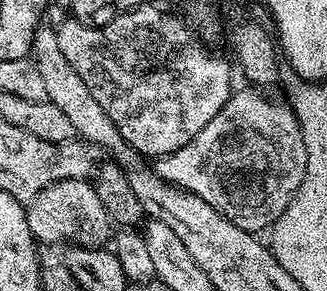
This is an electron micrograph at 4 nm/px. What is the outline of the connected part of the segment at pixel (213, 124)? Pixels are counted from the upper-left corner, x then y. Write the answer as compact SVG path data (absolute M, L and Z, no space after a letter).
M258 88L245 89L235 89L224 108L220 108L184 148L157 159L156 173L178 189L195 194L204 204L212 204L212 208L216 208L220 216L228 216L236 228L262 232L273 226L284 208L288 208L292 196L296 196L300 180L304 180L304 168L308 168L308 148L304 148L304 132L294 111L285 101L273 102Z

